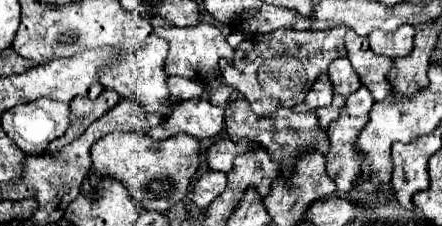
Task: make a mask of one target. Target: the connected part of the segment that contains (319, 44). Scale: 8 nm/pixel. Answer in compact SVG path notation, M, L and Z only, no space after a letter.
M278 28L266 36L254 36L238 44L234 60L222 66L224 82L234 86L260 116L274 112L278 106L292 108L304 100L308 88L320 74L328 70L328 64L340 56L346 56L344 34L348 28L330 30L292 30Z

